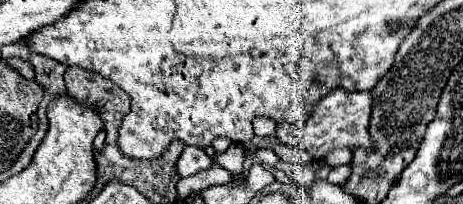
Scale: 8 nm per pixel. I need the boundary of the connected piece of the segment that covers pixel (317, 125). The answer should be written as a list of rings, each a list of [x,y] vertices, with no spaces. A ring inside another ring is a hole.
[[[333,88],[315,104],[313,118],[303,126],[293,126],[287,130],[287,136],[283,134],[281,142],[303,148],[317,162],[323,162],[327,154],[337,148],[373,148],[373,140],[369,140],[371,98],[371,92],[345,92],[343,88]]]

